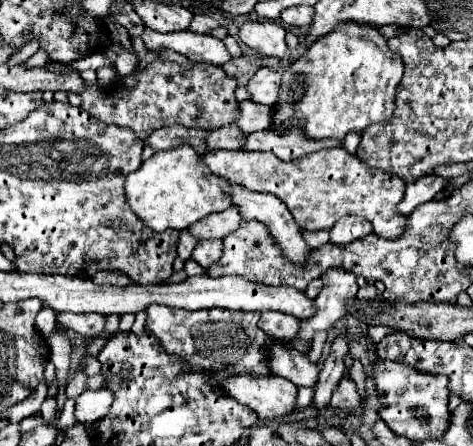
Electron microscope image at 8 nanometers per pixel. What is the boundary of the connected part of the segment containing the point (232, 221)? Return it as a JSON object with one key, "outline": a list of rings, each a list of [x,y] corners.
{"outline":[[[230,207],[222,213],[212,213],[210,217],[204,217],[202,221],[196,221],[190,225],[190,235],[196,237],[198,241],[202,239],[224,239],[226,235],[234,233],[240,225],[240,215],[236,207]]]}

